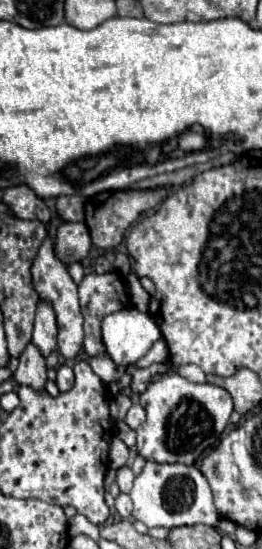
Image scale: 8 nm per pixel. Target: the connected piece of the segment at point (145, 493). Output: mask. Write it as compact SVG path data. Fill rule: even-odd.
M146 462L140 476L136 476L130 498L134 502L132 516L140 522L144 522L148 528L164 526L164 528L176 528L176 526L192 526L192 524L206 524L216 526L220 522L220 514L216 512L216 506L212 502L212 492L208 486L208 480L202 476L202 472L196 466L186 464L156 464Z

